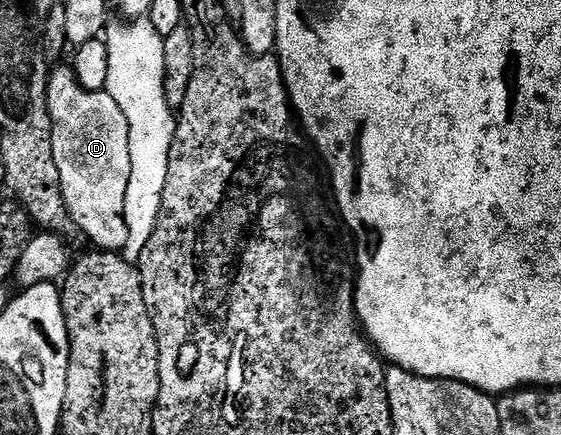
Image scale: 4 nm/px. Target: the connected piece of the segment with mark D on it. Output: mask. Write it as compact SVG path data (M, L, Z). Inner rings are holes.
M61 63L49 74L47 87L47 107L53 120L53 154L61 176L61 193L69 204L78 230L86 233L101 251L124 250L129 232L125 218L127 203L127 183L131 183L131 147L127 115L119 111L119 103L104 91L85 90L68 64Z

